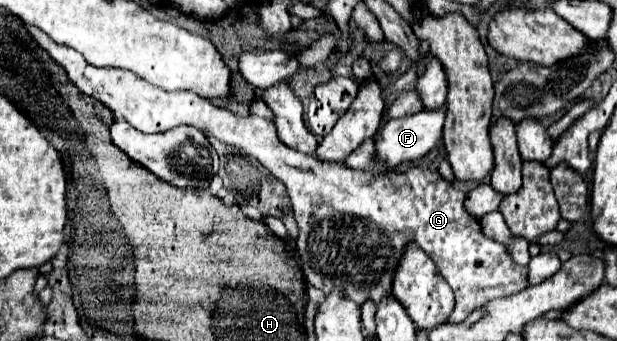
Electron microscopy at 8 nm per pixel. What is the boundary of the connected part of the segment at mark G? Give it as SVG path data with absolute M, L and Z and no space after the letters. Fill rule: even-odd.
M22 26L28 30L32 40L66 70L68 78L80 92L106 104L136 130L144 134L166 132L182 124L208 130L218 140L254 156L272 172L272 176L284 182L300 228L296 250L302 272L306 282L322 290L324 296L338 286L344 290L344 296L352 298L358 306L366 300L372 300L378 306L382 286L392 286L392 276L400 264L406 244L410 242L416 242L434 260L436 268L454 290L456 306L448 320L452 324L462 322L472 314L472 310L478 310L496 298L512 296L528 288L528 266L512 262L508 248L482 232L480 222L470 216L462 204L466 194L446 182L438 172L408 168L406 172L372 176L364 170L352 170L338 162L302 154L278 140L272 120L260 116L236 116L192 92L160 90L140 80L130 70L90 66L82 54L64 44L56 44L36 26Z

